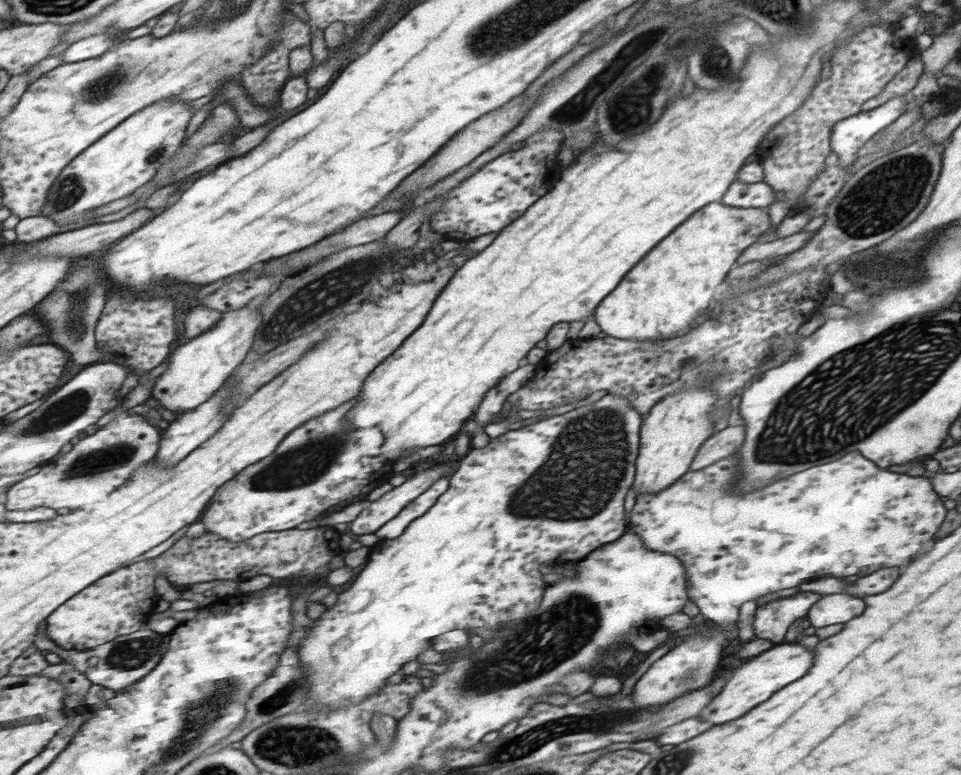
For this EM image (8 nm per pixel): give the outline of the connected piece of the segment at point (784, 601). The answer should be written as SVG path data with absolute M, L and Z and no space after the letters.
M797 592L791 598L781 598L757 608L751 622L755 636L771 642L781 642L787 632L785 628L789 628L793 620L805 616L807 608L819 598L821 594L815 592Z

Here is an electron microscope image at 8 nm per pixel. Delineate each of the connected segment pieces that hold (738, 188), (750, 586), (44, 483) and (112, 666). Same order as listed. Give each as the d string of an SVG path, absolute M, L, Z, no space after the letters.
M736 180L728 187L726 194L719 201L731 207L764 208L773 202L774 190L764 184L762 180L757 183L742 184Z
M851 452L851 454L845 454L841 460L835 460L835 462L829 462L829 464L821 464L821 466L815 466L815 468L809 468L809 470L803 470L803 472L797 472L793 476L787 476L785 480L777 480L777 484L769 484L765 488L759 488L755 492L745 492L745 494L737 494L733 490L733 484L739 476L739 458L735 456L727 456L717 462L706 466L705 468L688 472L682 478L679 478L675 483L669 485L667 488L663 488L659 494L643 494L639 498L635 498L633 510L630 511L631 516L631 530L633 533L637 533L644 542L645 548L651 548L653 552L665 552L665 554L671 554L675 556L677 560L685 560L684 568L689 568L687 572L686 582L689 584L689 600L699 608L699 614L703 614L705 618L713 620L713 622L733 622L737 620L737 608L739 604L747 602L747 600L755 600L763 594L769 594L769 592L775 592L777 588L783 590L783 588L793 588L797 584L801 584L803 580L807 578L817 578L819 572L821 574L829 574L833 572L835 578L841 578L841 576L867 576L883 566L899 566L903 560L909 560L911 556L919 554L921 548L923 550L929 550L931 548L931 542L933 542L933 534L937 532L943 516L945 516L945 507L941 504L939 496L935 494L934 490L931 490L931 482L921 478L921 476L905 476L905 474L895 474L895 472L887 472L887 470L881 470L877 468L875 464L871 464L869 460L865 460L863 456L859 456L857 452Z
M121 410L97 434L83 438L79 444L73 444L73 450L55 460L55 466L45 466L41 472L12 485L6 491L6 509L35 510L37 506L53 510L89 508L131 480L137 468L152 462L160 452L162 435L163 431L149 424L147 417L129 416Z
M143 629L129 634L125 638L119 637L88 651L65 650L60 647L57 648L57 654L63 658L62 660L65 660L62 662L69 662L93 683L101 684L101 686L119 692L137 684L141 678L145 678L153 668L156 668L157 664L163 661L163 656L167 654L169 642L171 642L169 633L161 634L153 632L151 629Z

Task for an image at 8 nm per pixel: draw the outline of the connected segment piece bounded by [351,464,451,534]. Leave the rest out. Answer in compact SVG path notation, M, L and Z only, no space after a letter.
M439 464L433 466L429 470L419 472L417 476L409 478L409 482L405 480L401 486L389 490L387 494L381 496L381 500L371 502L351 524L353 534L371 534L377 528L381 528L387 520L391 520L407 502L411 502L413 498L417 498L425 488L429 488L437 478L441 478L445 472L449 472L451 466L447 464Z

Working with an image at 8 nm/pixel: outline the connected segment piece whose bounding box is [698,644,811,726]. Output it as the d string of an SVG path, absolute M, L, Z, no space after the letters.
M799 644L773 646L767 652L755 656L753 660L735 668L733 674L729 676L729 680L725 682L725 686L721 688L721 692L715 696L715 700L711 700L698 716L709 724L713 722L715 726L735 720L735 718L743 716L743 712L749 712L753 706L765 702L775 690L779 690L779 688L787 686L789 682L797 680L799 676L803 676L809 666L811 666L811 652L805 650L803 646L799 646Z

